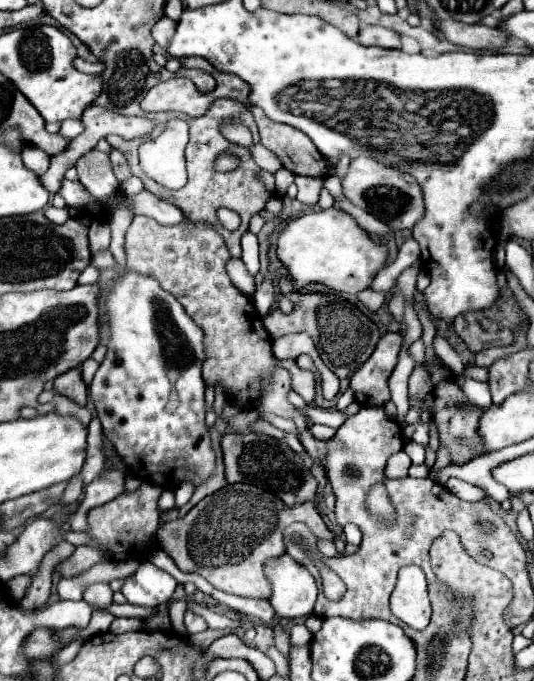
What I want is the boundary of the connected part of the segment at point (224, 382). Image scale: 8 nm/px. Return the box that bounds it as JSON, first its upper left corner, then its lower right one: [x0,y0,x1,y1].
[124,215,316,409]

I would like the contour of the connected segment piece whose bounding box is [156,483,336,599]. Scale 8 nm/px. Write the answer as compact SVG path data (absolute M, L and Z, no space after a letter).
M248 483L226 485L204 497L184 517L162 523L156 537L182 571L198 573L226 593L268 599L272 591L270 581L264 575L264 565L284 553L282 531L294 521L306 523L318 539L332 541L336 537L324 525L314 503L286 507L276 495Z

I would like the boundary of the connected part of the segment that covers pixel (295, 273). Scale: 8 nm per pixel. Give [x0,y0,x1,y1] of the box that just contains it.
[276,207,388,295]

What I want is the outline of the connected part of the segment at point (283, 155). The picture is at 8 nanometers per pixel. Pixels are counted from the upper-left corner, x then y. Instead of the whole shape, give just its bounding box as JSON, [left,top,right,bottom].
[252,107,330,177]

